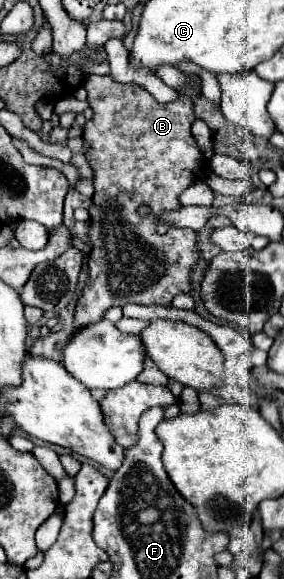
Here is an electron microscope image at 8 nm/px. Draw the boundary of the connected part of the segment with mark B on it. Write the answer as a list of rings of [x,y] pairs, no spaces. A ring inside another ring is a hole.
[[[87,75],[83,87],[89,93],[89,107],[93,109],[93,117],[85,123],[83,131],[83,151],[95,173],[95,193],[89,207],[89,241],[93,245],[89,255],[89,279],[77,299],[75,329],[85,327],[91,321],[99,321],[107,307],[123,307],[127,303],[165,307],[171,305],[175,295],[191,291],[191,269],[201,259],[197,249],[197,231],[169,227],[165,235],[157,235],[157,221],[161,213],[179,209],[181,191],[209,173],[201,147],[191,135],[195,113],[193,101],[187,95],[181,95],[175,103],[163,105],[141,85],[117,83],[107,75]],[[141,203],[151,207],[149,217],[137,215],[137,207]]]

